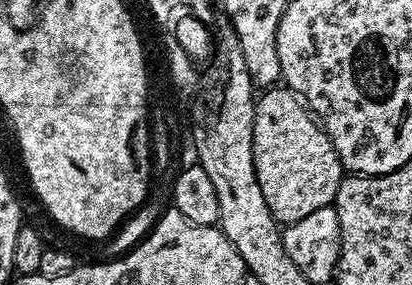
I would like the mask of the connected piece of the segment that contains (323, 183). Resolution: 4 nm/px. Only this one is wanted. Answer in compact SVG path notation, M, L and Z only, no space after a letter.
M274 85L260 92L259 98L256 100L257 108L255 109L255 117L253 118L253 156L255 157L255 177L259 181L259 189L263 189L263 197L267 201L267 209L271 209L271 213L277 218L278 224L288 225L295 221L303 221L303 217L311 217L311 213L315 213L315 209L323 209L330 206L337 198L337 190L343 178L343 168L339 157L335 153L335 149L331 145L331 141L327 137L327 133L321 129L320 123L311 114L308 106L302 100L297 98L294 91L290 91L284 85Z

